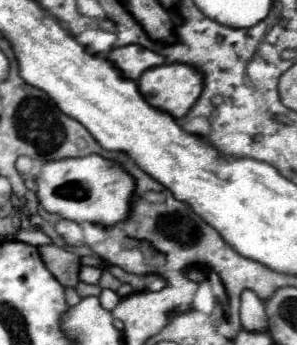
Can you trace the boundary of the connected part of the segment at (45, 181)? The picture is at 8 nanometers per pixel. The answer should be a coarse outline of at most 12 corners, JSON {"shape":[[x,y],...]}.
{"shape":[[98,154],[46,162],[46,212],[114,226],[130,218],[136,180]]}

